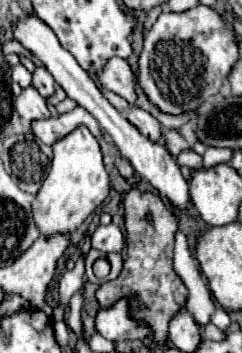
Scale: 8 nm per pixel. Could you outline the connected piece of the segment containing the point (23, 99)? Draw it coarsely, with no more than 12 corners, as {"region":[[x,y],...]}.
{"region":[[34,87],[22,89],[16,111],[24,121],[50,117],[46,99]]}

